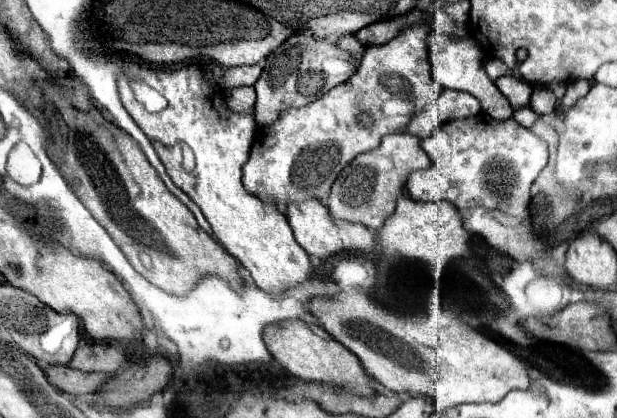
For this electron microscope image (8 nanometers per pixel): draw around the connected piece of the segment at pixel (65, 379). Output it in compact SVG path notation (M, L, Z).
M50 366L44 370L44 374L50 384L72 396L94 394L98 386L108 378L102 374L82 374L80 370L72 370L70 366Z

